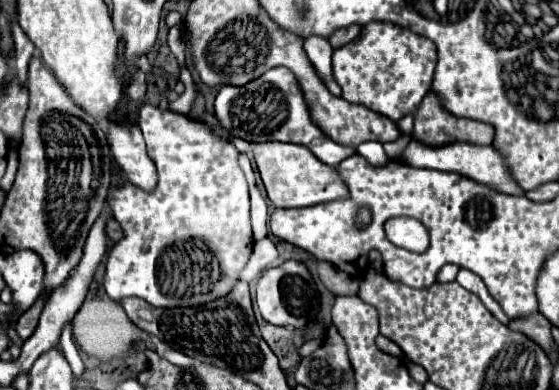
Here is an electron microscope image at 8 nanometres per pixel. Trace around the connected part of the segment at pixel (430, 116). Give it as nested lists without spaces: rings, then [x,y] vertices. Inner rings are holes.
[[[430,90],[414,112],[412,136],[428,146],[442,146],[456,140],[492,144],[494,126],[470,118],[454,118],[454,114],[444,110],[438,94]]]

